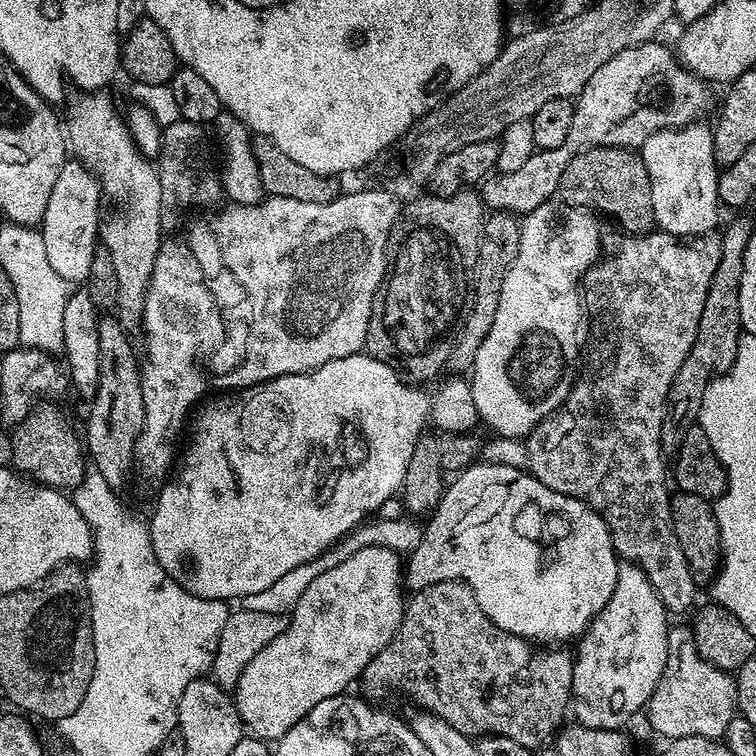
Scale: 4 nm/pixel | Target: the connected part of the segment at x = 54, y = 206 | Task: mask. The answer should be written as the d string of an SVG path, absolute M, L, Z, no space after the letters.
M75 158L65 160L62 170L58 170L50 202L46 204L42 233L47 261L68 286L83 285L90 274L98 247L98 233L102 227L100 200L102 193L96 175Z

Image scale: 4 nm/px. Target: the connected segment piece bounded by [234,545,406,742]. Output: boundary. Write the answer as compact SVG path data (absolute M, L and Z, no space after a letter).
M366 546L350 558L346 558L332 570L320 574L306 587L301 600L287 617L282 633L264 646L241 672L234 689L236 709L241 725L251 735L265 742L275 742L285 736L292 727L318 702L325 698L347 693L352 683L363 677L366 666L386 646L400 629L406 607L404 568L401 553L386 546Z

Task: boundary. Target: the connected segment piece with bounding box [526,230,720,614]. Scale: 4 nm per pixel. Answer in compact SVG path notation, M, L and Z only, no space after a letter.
M653 230L647 234L632 234L624 240L616 248L616 253L613 256L605 255L603 258L596 261L591 268L588 269L584 274L582 281L582 308L586 313L586 328L588 324L588 341L583 341L582 344L582 359L578 364L578 371L574 376L574 383L570 394L564 399L564 404L561 406L554 415L545 420L543 424L539 424L531 434L526 437L526 468L527 471L531 472L532 475L538 478L538 482L542 482L546 486L550 486L550 490L558 490L558 494L566 494L570 498L578 498L582 502L586 502L591 508L599 514L600 517L606 522L606 526L610 530L612 535L612 541L616 547L617 557L621 561L629 564L636 564L641 568L643 574L650 582L650 586L657 592L658 598L663 602L669 613L675 614L675 612L684 612L692 603L696 600L696 591L698 591L698 585L696 580L690 574L690 566L686 562L686 554L682 554L682 546L678 542L678 538L674 534L674 526L672 525L672 519L670 518L670 491L668 492L668 484L670 488L670 476L664 473L664 460L666 460L666 454L662 450L662 410L666 406L666 394L670 394L670 382L674 382L674 374L678 374L678 366L682 366L682 362L686 362L686 354L690 354L690 346L694 346L694 338L698 334L698 318L702 318L702 306L706 306L706 290L710 290L710 278L714 278L714 270L718 270L718 258L720 257L720 236L716 234L705 234L697 236L692 239L684 239L678 236L671 236L668 232L661 232L659 230Z

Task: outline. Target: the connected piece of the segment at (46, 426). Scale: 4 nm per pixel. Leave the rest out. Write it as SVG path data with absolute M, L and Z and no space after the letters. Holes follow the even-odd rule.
M40 402L29 411L23 420L11 429L11 467L23 474L29 481L45 488L75 490L84 481L86 471L86 448L76 437L70 421L56 402ZM25 472L25 473L24 473Z

